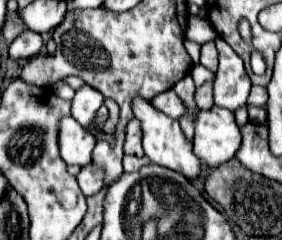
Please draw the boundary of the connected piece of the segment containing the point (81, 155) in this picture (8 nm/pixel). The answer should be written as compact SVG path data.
M65 117L65 121L61 121L59 147L61 157L67 165L79 165L79 167L89 165L95 143L97 143L95 137L87 129L83 129L73 117Z

